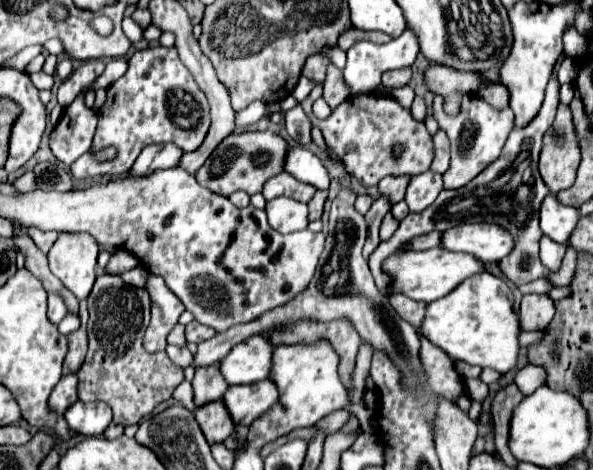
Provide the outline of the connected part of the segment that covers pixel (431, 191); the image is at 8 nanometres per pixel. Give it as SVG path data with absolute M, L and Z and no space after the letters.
M428 170L418 176L412 176L404 200L408 202L410 212L422 212L436 200L440 192L442 192L442 176Z

